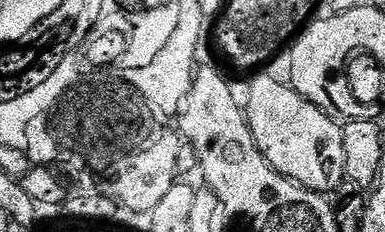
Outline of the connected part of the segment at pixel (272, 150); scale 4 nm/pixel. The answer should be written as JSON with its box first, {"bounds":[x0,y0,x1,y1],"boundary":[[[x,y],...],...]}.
{"bounds":[245,78,345,196],"boundary":[[[275,78],[253,79],[245,113],[257,148],[278,174],[324,196],[330,195],[330,190],[338,191],[345,182],[343,126],[332,115],[302,98],[294,86],[282,86]]]}

